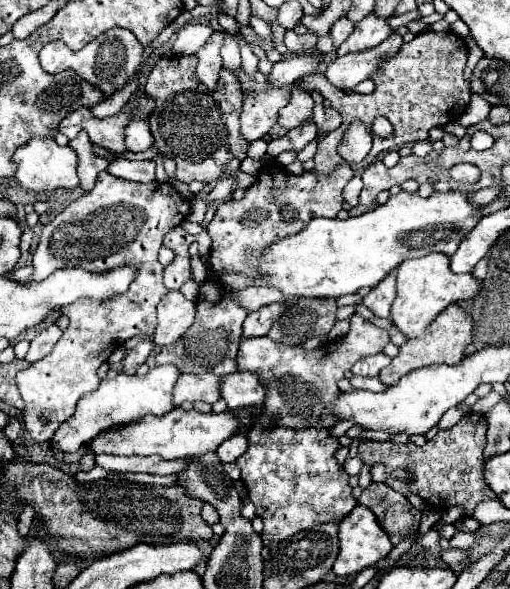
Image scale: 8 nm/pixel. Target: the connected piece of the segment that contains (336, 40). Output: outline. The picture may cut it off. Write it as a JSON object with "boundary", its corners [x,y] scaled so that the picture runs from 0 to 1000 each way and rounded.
{"boundary":[[[669,31],[669,34],[661,34],[657,41],[653,41],[653,48],[649,48],[649,65],[653,65],[653,78],[657,81],[665,81],[676,68],[680,68],[680,61],[692,54],[692,37],[688,34],[680,34],[680,31]]]}

